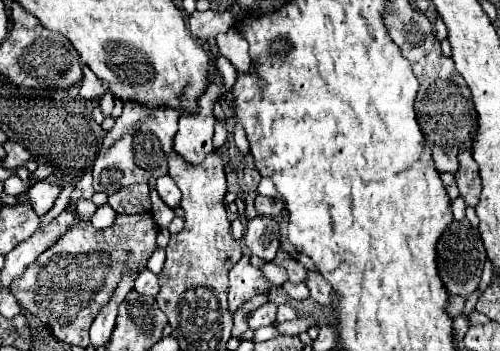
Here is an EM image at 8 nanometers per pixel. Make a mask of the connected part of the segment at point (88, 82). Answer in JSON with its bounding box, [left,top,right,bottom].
[81,66,109,100]

